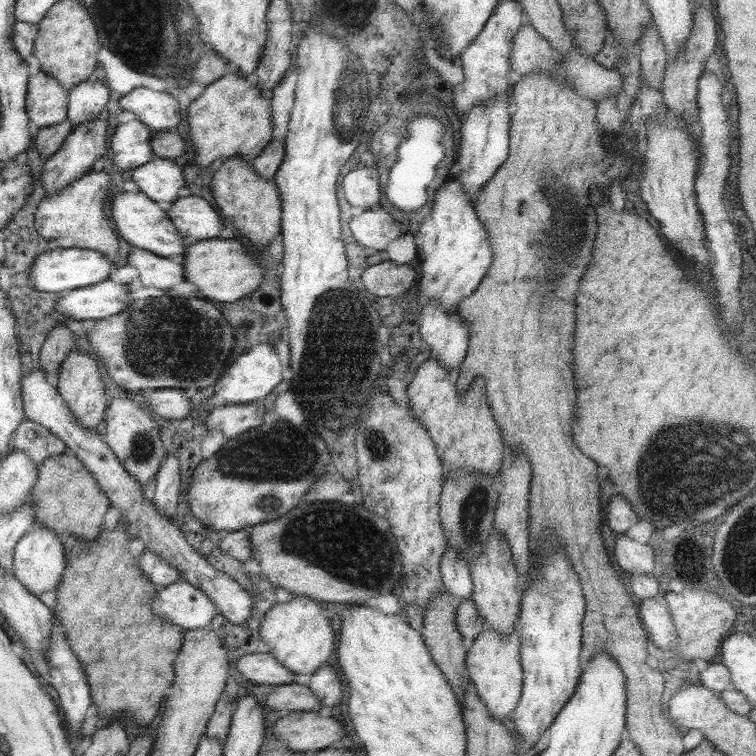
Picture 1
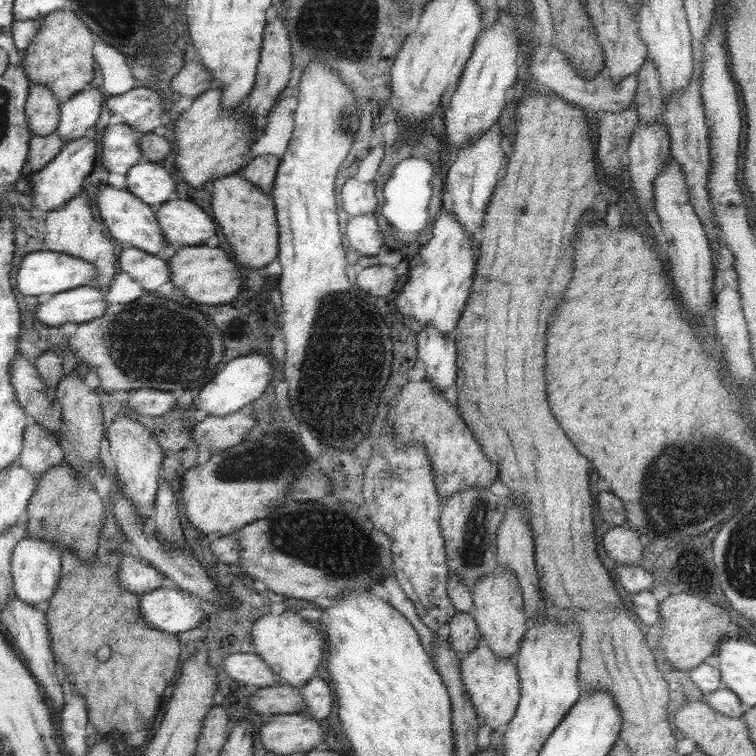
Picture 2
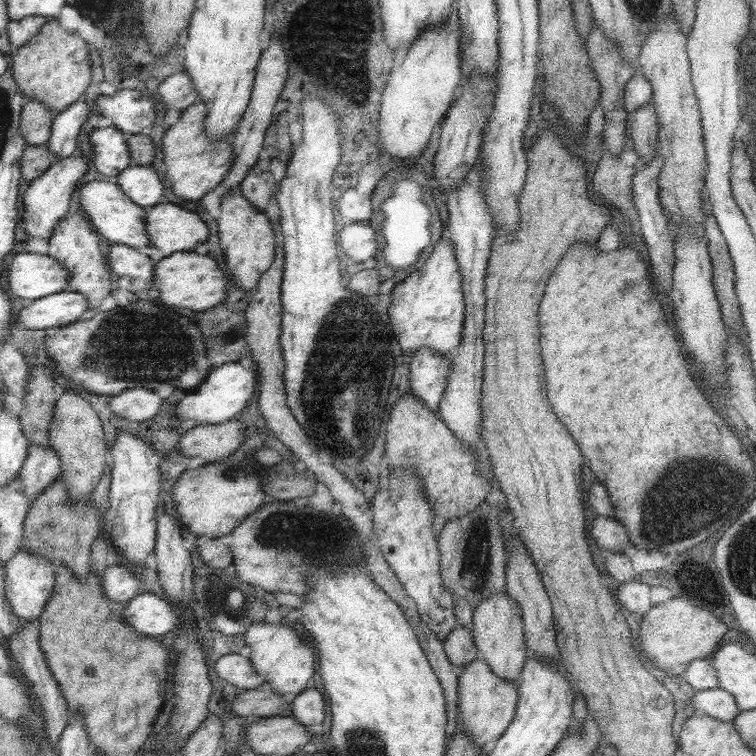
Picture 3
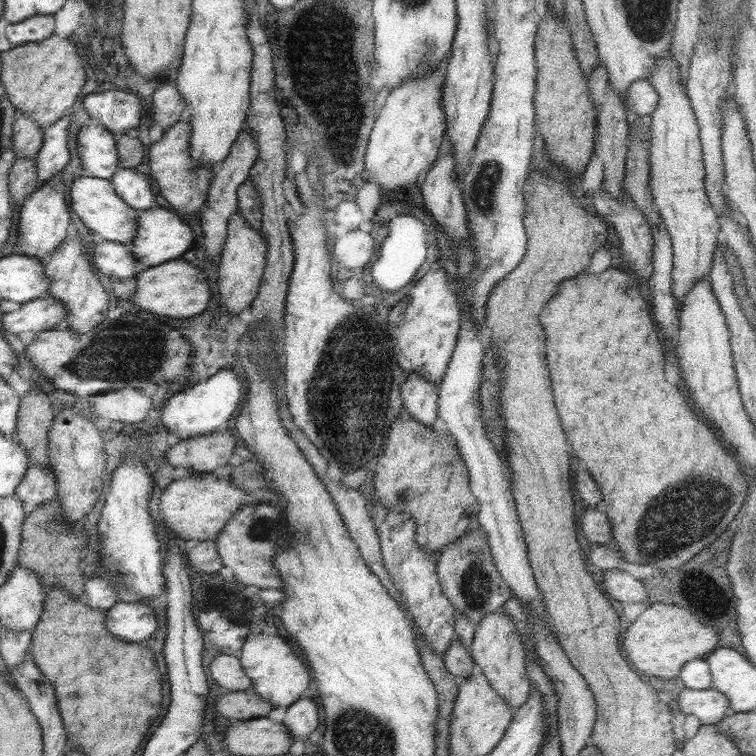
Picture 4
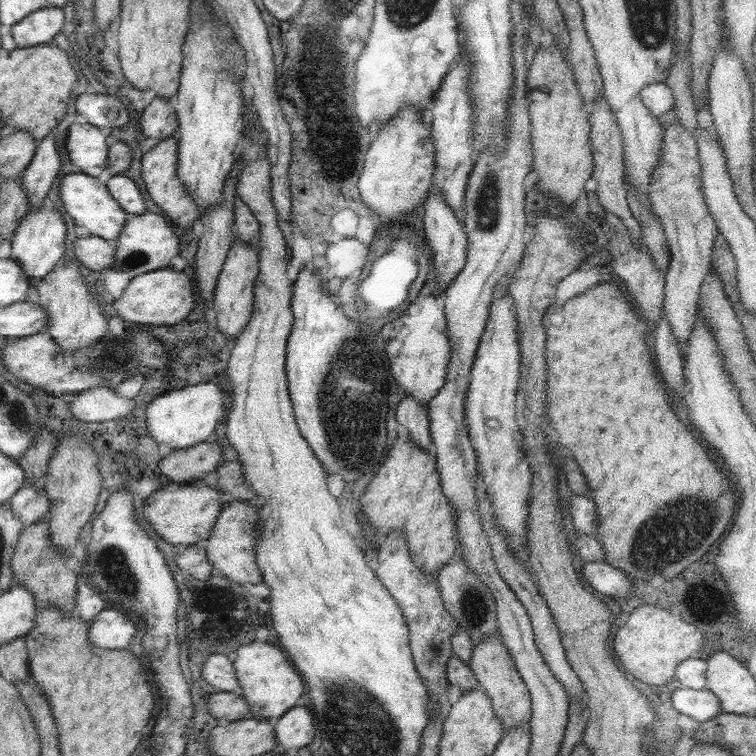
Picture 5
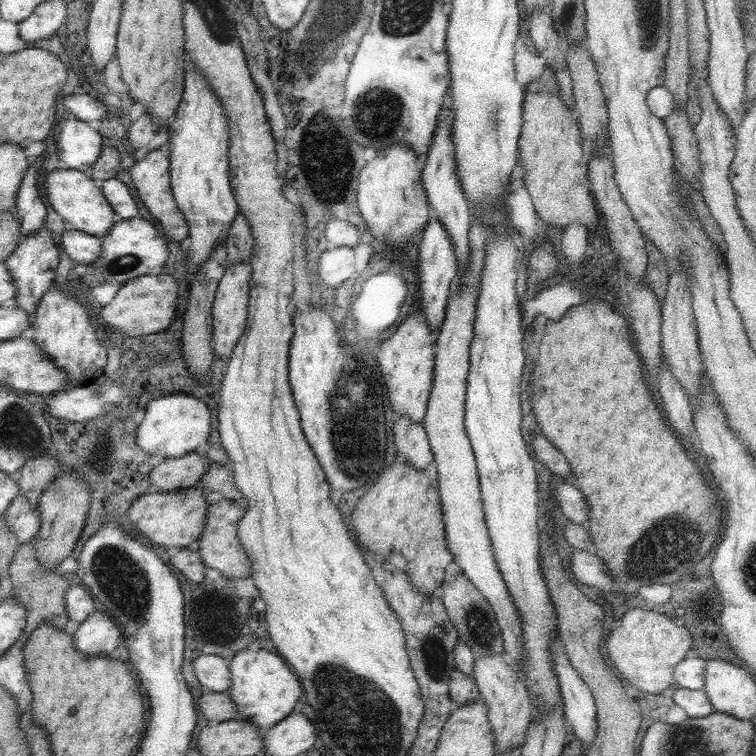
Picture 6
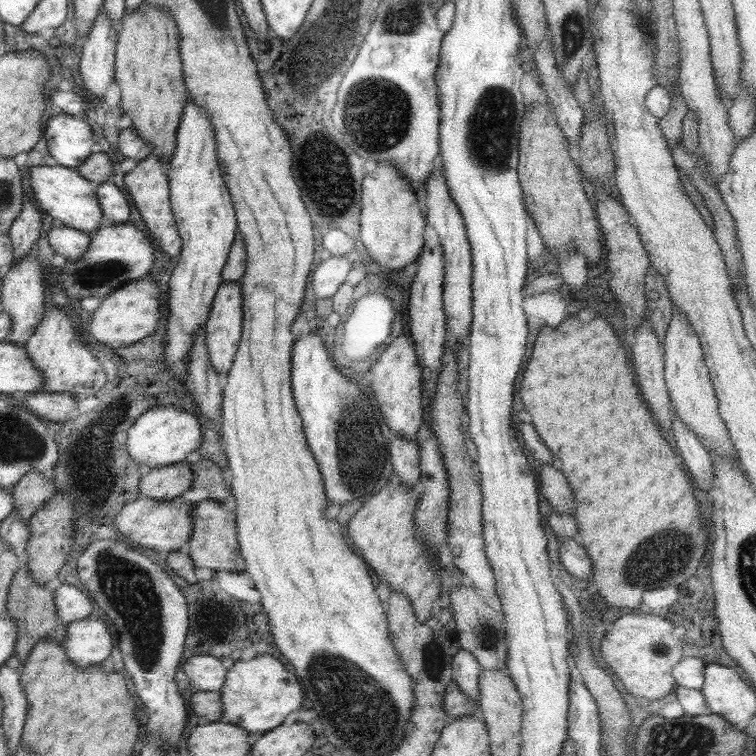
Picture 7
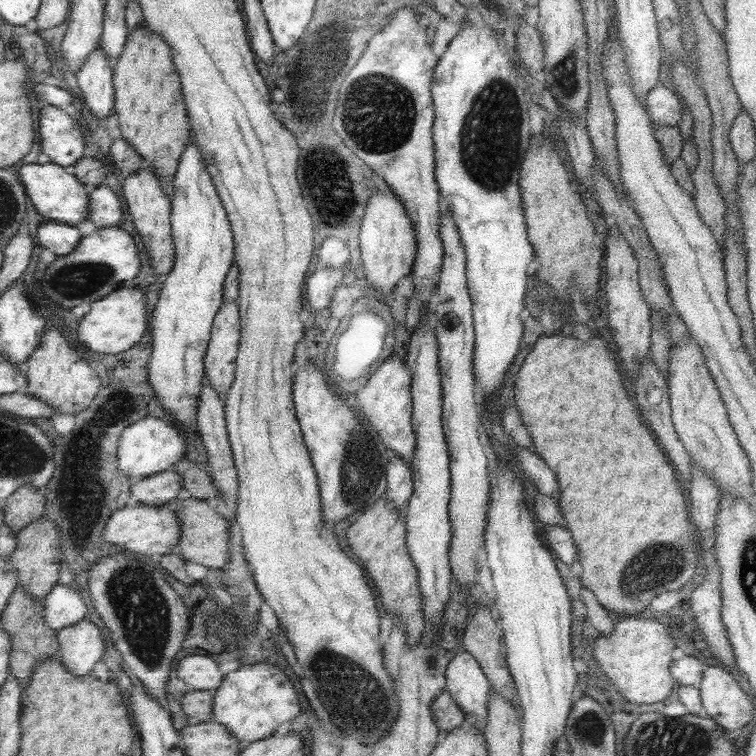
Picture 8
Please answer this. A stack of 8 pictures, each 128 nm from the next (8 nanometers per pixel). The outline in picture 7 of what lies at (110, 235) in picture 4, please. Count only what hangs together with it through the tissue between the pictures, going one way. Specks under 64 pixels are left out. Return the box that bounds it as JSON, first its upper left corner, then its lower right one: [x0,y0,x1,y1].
[27,162,101,234]

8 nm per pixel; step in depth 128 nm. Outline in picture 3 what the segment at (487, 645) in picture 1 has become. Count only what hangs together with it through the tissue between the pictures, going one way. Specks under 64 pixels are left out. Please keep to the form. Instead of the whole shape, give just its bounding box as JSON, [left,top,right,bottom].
[456,656,517,748]

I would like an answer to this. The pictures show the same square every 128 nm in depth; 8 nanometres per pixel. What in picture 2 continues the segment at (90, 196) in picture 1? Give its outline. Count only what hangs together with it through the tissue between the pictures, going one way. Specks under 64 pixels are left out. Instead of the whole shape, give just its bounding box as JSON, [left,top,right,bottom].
[43,193,117,293]

